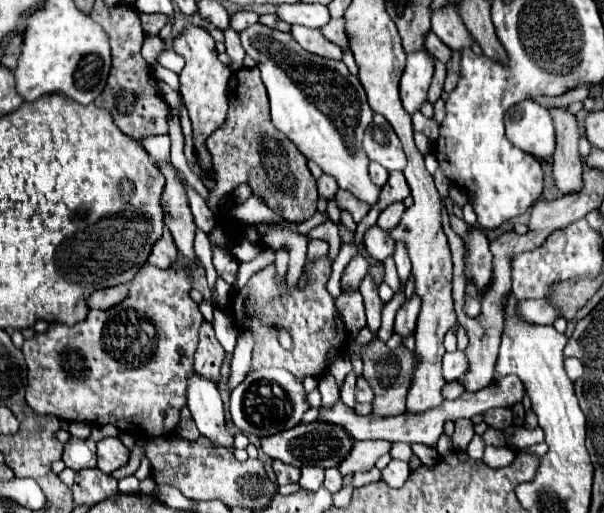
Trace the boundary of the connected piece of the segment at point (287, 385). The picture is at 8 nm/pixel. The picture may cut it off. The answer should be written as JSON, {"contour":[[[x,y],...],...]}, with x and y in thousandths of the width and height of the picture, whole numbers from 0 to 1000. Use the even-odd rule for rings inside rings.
{"contour":[[[467,717],[421,721],[381,768],[384,823],[394,830],[394,838],[401,838],[404,846],[424,850],[427,858],[493,830],[500,819],[500,807],[510,795],[513,791],[507,784],[507,764],[500,756],[500,745]]]}

